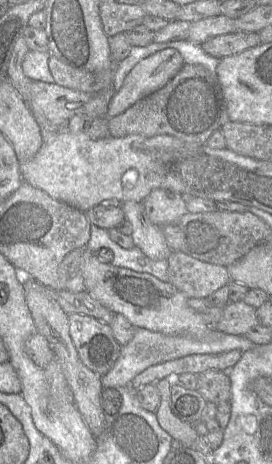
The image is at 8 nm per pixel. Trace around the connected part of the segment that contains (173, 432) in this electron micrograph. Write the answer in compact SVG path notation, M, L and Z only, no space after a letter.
M162 379L155 386L160 393L160 404L155 414L159 425L173 439L177 439L184 447L191 447L198 437L198 432L194 428L194 423L180 420L171 410L171 385L172 379Z

